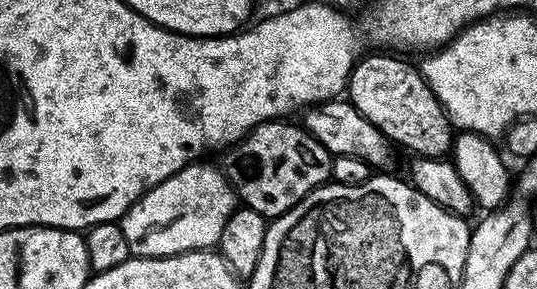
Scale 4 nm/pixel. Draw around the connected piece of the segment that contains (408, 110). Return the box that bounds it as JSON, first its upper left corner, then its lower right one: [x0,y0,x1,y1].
[346,54,454,159]

